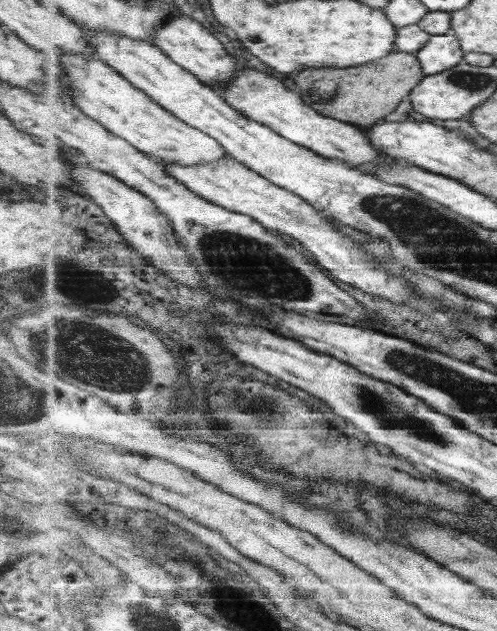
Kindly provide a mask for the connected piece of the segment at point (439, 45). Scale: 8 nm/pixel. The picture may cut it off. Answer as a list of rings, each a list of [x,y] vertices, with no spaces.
[[[450,30],[446,35],[432,36],[430,43],[418,54],[427,75],[438,75],[460,65],[467,57],[466,51],[460,45],[460,36]]]

